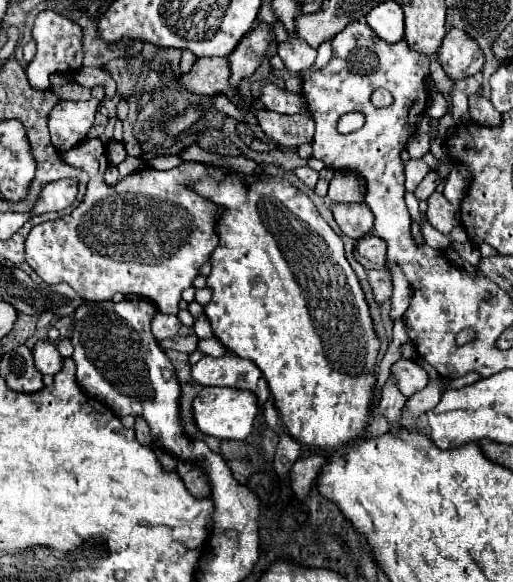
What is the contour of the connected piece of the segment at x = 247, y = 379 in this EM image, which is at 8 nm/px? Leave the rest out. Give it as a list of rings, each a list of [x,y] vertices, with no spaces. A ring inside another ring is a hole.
[[[226,354],[222,358],[212,358],[212,356],[200,358],[200,362],[192,366],[192,378],[202,386],[226,386],[226,388],[254,392],[260,408],[270,396],[268,384],[258,366],[234,354]]]

